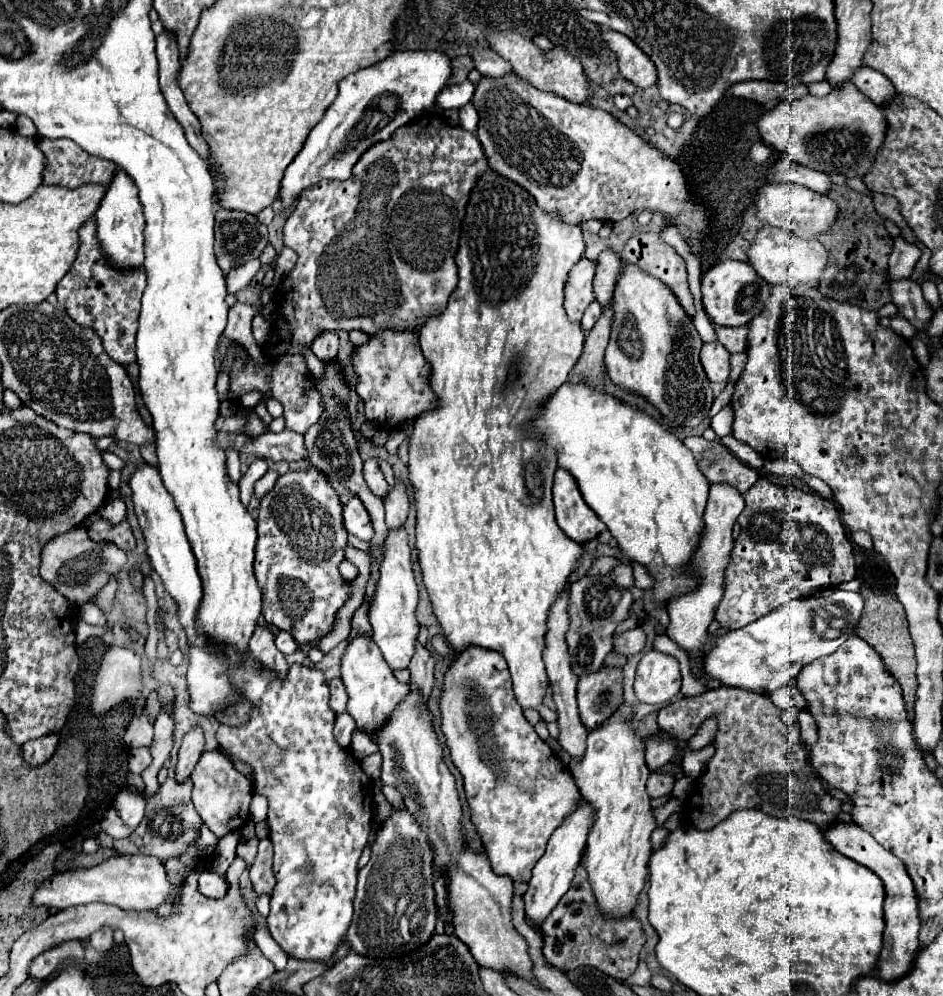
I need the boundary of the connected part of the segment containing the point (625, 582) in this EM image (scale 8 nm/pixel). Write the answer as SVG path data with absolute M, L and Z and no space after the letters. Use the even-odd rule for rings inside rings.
M620 562L618 566L614 566L608 576L610 576L618 586L624 586L624 588L630 588L630 586L634 584L632 566L630 566L630 564L624 564L624 562Z

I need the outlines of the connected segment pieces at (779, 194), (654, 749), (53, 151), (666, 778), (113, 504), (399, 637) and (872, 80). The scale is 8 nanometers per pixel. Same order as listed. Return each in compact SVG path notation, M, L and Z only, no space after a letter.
M764 184L754 196L754 206L756 218L762 224L788 230L802 238L816 238L820 232L826 232L832 228L838 214L838 204L834 200L798 184Z
M646 740L646 764L650 770L658 770L670 762L676 752L672 740Z
M40 138L38 144L50 160L44 170L44 184L78 188L82 184L108 184L114 176L116 164L86 154L72 140Z
M652 772L650 778L648 778L648 782L646 782L650 798L668 796L672 792L672 786L674 786L674 776L662 774L662 772Z
M114 498L114 500L106 500L98 510L96 514L106 520L110 526L116 526L120 524L124 518L126 518L126 504L122 498Z
M404 528L390 530L390 538L386 538L386 558L382 558L380 562L380 580L368 616L370 616L370 624L374 626L374 642L382 650L382 656L392 670L408 668L416 652L416 642L420 632L420 624L414 614L416 604L418 604L418 588L412 574L406 530Z
M862 68L854 74L854 86L866 94L866 98L870 98L874 104L884 106L892 96L894 96L894 86L892 82L878 70L872 68Z

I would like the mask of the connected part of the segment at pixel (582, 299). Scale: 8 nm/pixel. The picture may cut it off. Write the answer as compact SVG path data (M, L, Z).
M586 256L580 258L580 262L570 270L570 276L566 280L564 310L572 322L580 322L588 304L596 300L592 290L594 272L596 272L596 262Z

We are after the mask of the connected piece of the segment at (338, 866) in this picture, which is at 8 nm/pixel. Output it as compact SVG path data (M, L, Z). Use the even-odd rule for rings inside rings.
M228 650L232 660L230 678L244 692L244 698L252 702L252 716L246 726L220 726L218 742L236 758L244 760L254 770L254 792L268 798L268 838L274 846L272 870L276 876L276 888L272 894L272 908L268 916L268 928L278 946L288 958L300 960L322 960L334 966L336 952L346 936L352 920L352 900L356 894L356 864L362 850L368 844L372 826L372 786L370 778L362 772L360 762L350 750L340 748L332 736L336 714L330 710L330 692L324 682L324 674L316 668L290 666L286 682L274 682L274 674L258 670L250 654L242 660L236 650ZM294 916L298 922L288 926L288 918Z

